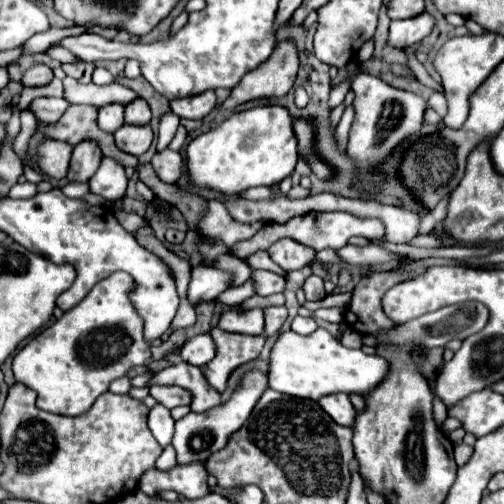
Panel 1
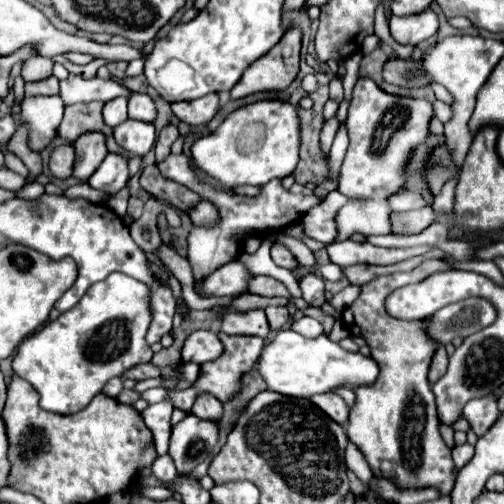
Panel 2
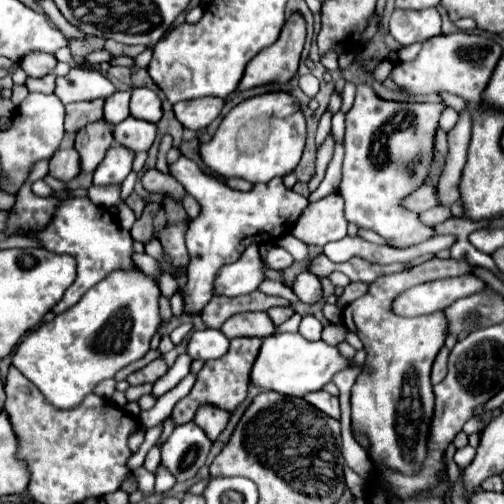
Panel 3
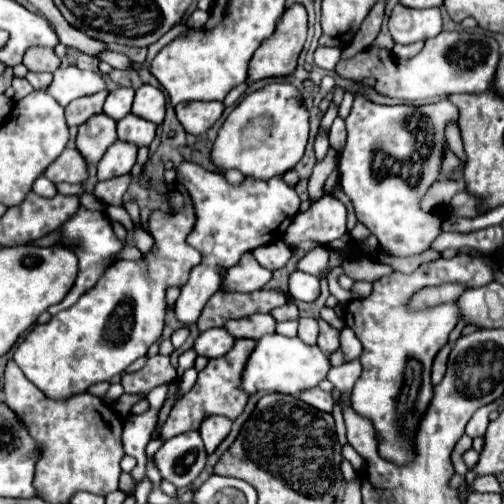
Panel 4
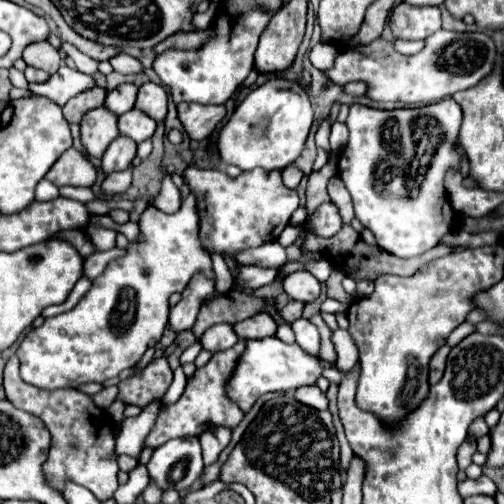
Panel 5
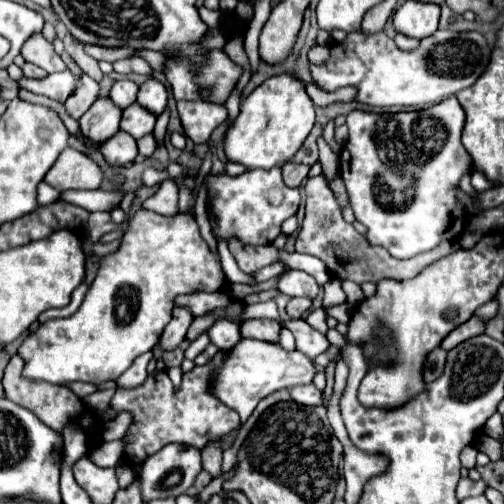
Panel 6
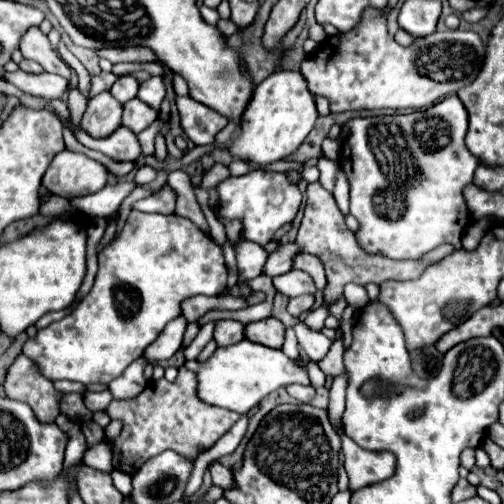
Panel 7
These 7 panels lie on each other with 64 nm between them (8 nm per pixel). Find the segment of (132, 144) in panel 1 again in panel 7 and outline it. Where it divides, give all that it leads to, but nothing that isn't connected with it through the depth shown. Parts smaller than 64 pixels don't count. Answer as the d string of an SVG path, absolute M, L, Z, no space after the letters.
M132 98L124 104L124 116L122 116L122 124L126 128L130 128L134 134L142 132L148 124L152 124L152 120L158 118L158 112L154 108L148 108L148 104L144 104L138 98Z

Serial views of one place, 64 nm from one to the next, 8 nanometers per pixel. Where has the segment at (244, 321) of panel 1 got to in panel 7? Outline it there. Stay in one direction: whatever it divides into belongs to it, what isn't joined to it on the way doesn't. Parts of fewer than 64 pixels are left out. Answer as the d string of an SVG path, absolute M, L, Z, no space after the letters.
M264 318L260 322L246 324L246 338L258 344L264 344L268 348L282 348L284 334L286 334L286 328L276 318Z

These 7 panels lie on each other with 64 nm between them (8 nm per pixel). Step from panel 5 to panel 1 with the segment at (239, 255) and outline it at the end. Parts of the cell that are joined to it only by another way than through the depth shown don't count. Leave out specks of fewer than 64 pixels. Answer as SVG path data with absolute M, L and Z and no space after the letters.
M284 238L284 240L276 242L276 244L272 244L268 248L268 254L286 272L300 270L302 266L310 264L314 260L314 256L316 256L316 252L312 248L302 246L302 244L294 242L294 240L290 240L290 238Z

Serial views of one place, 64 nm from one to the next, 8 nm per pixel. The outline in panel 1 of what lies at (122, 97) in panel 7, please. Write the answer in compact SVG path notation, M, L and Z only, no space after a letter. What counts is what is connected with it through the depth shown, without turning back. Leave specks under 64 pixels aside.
M108 104L108 106L100 108L98 124L102 130L116 132L116 128L120 128L124 124L124 106L122 104Z

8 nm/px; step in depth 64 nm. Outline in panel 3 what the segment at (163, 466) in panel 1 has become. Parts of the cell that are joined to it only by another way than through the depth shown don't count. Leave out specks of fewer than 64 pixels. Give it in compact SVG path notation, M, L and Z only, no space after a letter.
M158 466L158 474L156 474L156 492L162 494L162 492L168 492L172 490L176 484L176 480L172 480L172 476L168 476L168 472L164 472L160 466Z

